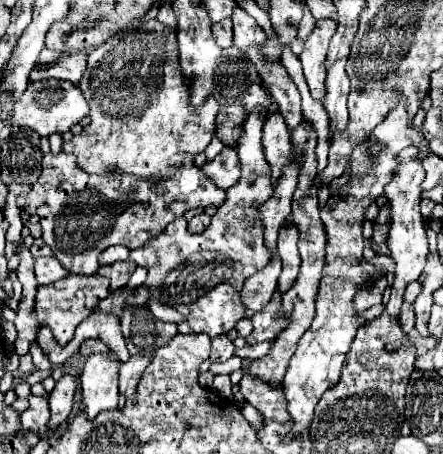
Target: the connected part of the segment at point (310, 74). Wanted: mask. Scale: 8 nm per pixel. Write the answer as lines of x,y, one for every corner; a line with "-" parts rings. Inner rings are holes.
332,18
318,20
312,34
304,42
304,50
300,54
304,76
310,86
312,98
318,98
318,100
322,100
324,96
324,78
326,78
324,60
328,52
328,42
334,32
336,32
336,22

